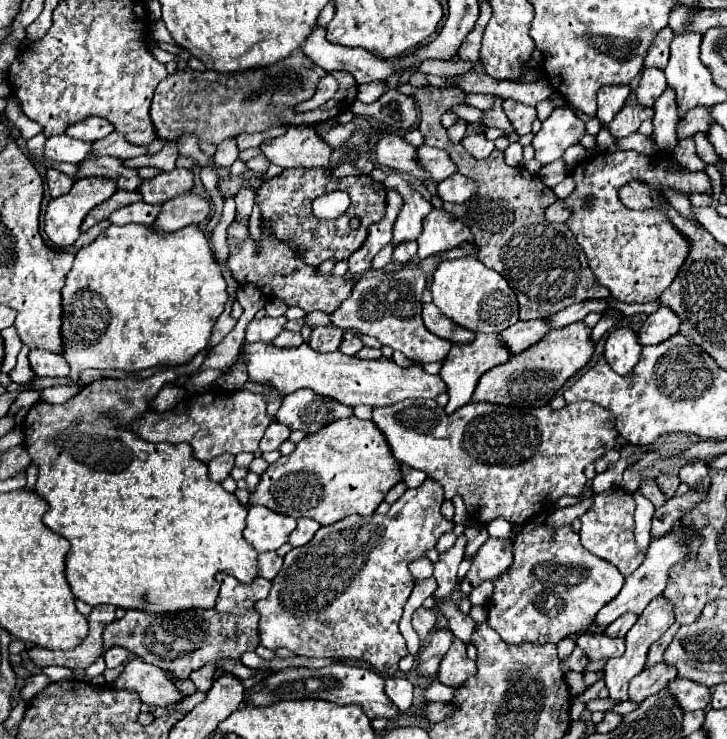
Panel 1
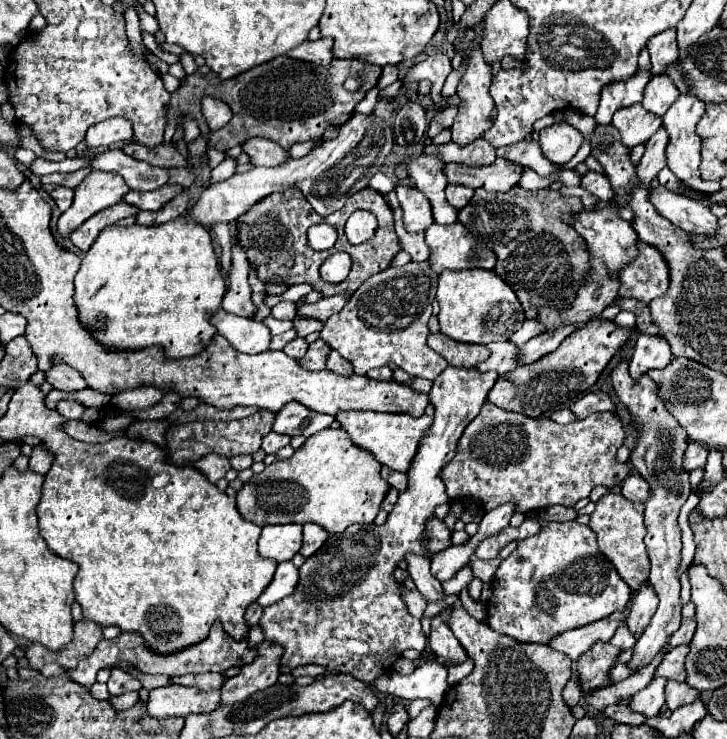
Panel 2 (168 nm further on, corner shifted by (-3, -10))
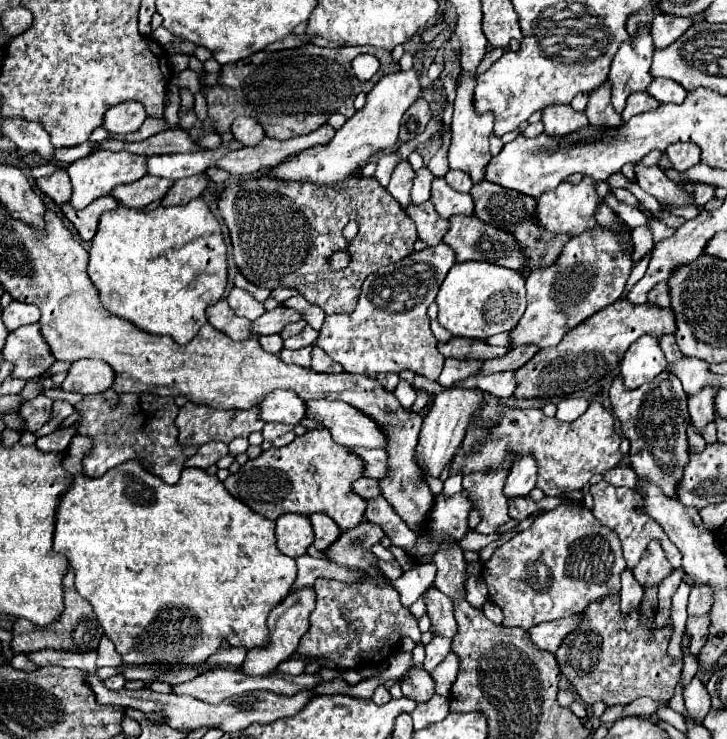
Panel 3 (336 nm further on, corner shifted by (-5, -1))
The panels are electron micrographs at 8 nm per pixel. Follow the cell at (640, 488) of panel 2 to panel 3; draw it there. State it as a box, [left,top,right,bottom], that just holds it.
[603,465,637,487]

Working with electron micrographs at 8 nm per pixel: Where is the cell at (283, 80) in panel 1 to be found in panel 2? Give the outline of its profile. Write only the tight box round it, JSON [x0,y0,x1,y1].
[167,56,381,150]

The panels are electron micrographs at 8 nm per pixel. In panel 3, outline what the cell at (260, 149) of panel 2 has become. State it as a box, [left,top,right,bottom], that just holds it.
[231,117,265,147]

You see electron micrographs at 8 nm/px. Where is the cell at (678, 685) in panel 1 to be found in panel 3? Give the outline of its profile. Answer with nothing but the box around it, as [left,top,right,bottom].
[681,631,699,685]

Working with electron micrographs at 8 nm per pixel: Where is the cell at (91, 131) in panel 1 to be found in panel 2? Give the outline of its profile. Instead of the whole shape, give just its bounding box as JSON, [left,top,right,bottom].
[85,118,133,148]

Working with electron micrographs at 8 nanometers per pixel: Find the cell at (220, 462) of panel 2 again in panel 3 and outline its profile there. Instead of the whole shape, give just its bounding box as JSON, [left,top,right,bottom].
[185,441,229,469]

